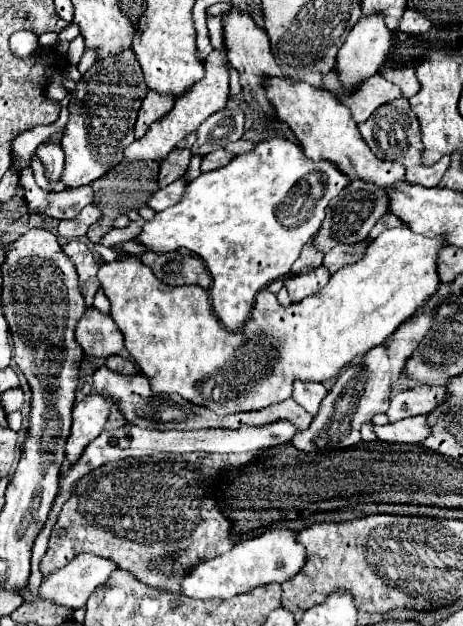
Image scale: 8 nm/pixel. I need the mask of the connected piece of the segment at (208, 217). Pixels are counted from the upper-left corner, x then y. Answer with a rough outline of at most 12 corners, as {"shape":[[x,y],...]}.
{"shape":[[270,135],[194,179],[136,241],[186,247],[246,323],[348,183]]}

